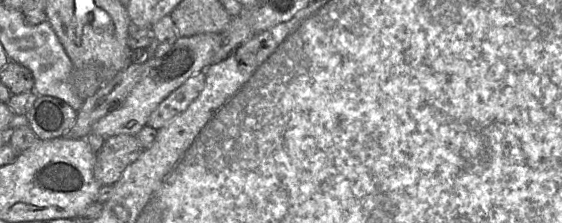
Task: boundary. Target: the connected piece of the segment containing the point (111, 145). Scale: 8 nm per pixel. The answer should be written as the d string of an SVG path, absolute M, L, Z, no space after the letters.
M119 134L106 138L104 145L96 153L93 168L95 180L100 186L114 185L142 151L137 135Z

